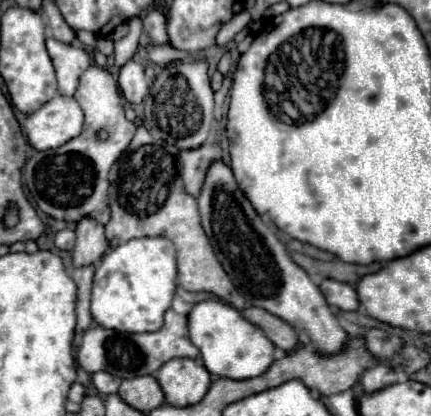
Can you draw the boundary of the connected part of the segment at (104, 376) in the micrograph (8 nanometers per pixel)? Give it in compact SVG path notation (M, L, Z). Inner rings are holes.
M99 371L99 373L93 375L93 385L95 385L97 391L103 393L103 395L117 393L119 383L121 383L121 379L115 377L115 375L111 375L111 373L107 373L107 371Z

